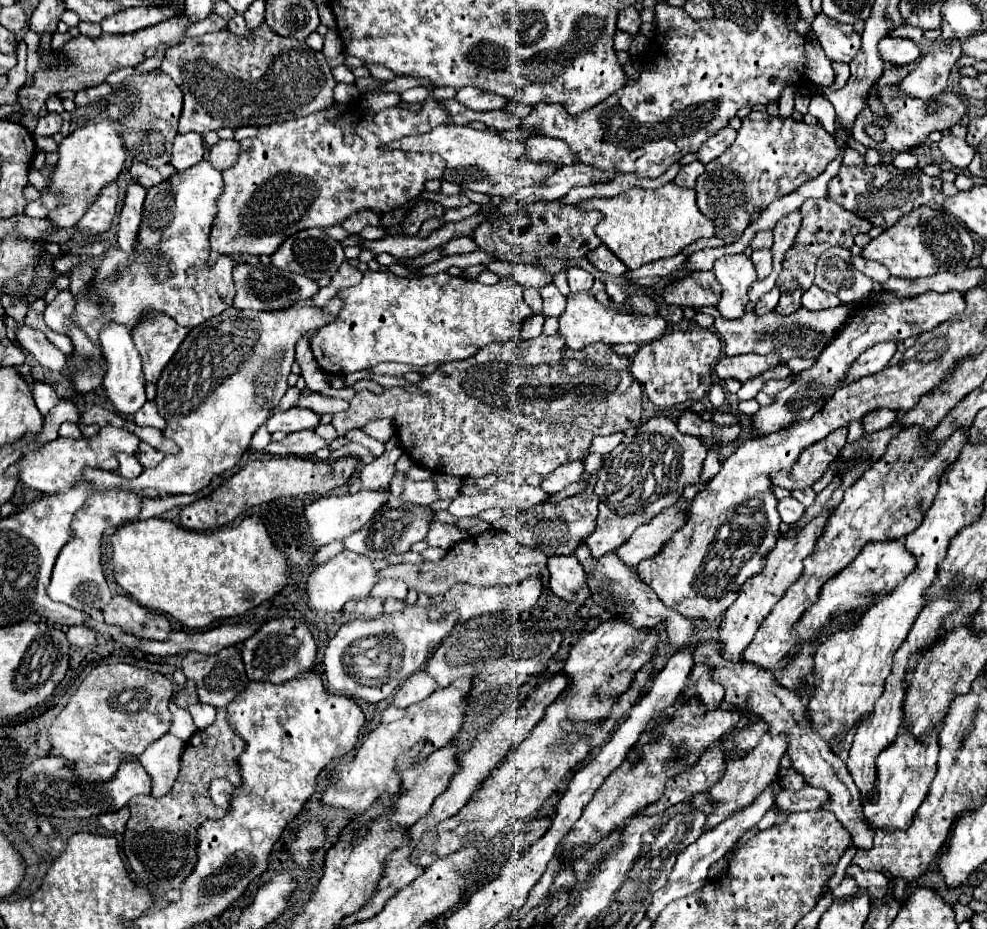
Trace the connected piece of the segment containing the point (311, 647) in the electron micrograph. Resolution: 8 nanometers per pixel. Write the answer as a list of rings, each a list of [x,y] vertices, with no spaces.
[[[272,619],[264,623],[256,635],[244,641],[242,659],[246,665],[248,679],[284,683],[294,679],[300,671],[312,669],[316,659],[316,639],[306,623],[294,619]]]

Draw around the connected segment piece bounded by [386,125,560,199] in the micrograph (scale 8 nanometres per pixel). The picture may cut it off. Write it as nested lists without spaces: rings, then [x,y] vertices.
[[[436,127],[428,133],[422,133],[422,135],[408,135],[408,137],[402,137],[398,141],[392,141],[390,145],[386,145],[386,149],[402,149],[402,151],[428,151],[428,153],[438,153],[444,157],[446,161],[446,171],[444,171],[444,179],[446,181],[452,181],[452,183],[458,183],[464,191],[466,189],[472,189],[472,191],[480,191],[480,193],[486,193],[486,195],[500,195],[500,197],[512,197],[514,193],[518,193],[520,189],[528,187],[528,185],[534,185],[534,183],[540,183],[544,181],[548,175],[552,175],[556,169],[556,165],[552,163],[536,163],[536,161],[530,161],[526,157],[526,141],[506,141],[500,137],[498,131],[492,131],[492,129],[472,129],[472,127]]]

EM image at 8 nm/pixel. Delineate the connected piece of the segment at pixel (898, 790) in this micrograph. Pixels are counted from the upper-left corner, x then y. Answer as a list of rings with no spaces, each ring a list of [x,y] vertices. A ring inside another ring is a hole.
[[[938,731],[926,735],[924,741],[916,741],[910,733],[898,733],[892,747],[884,749],[884,753],[876,759],[876,801],[866,801],[862,805],[864,819],[870,829],[882,831],[906,831],[912,825],[912,817],[924,801],[930,783],[936,773],[936,759],[938,759]]]

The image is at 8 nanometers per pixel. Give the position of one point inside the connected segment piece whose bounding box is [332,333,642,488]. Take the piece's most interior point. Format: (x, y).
(522, 407)

